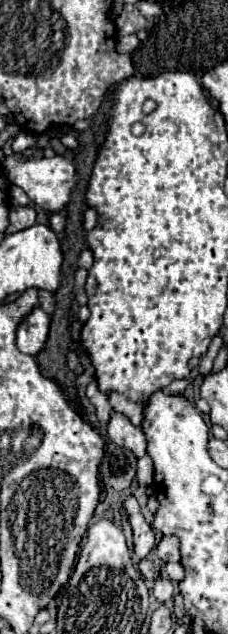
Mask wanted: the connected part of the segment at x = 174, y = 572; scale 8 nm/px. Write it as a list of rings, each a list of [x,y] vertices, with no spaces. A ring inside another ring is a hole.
[[[167,563],[167,565],[165,565],[165,571],[167,571],[167,577],[169,577],[173,583],[183,581],[183,577],[185,577],[185,571],[183,571],[183,567],[181,567],[179,563]]]

